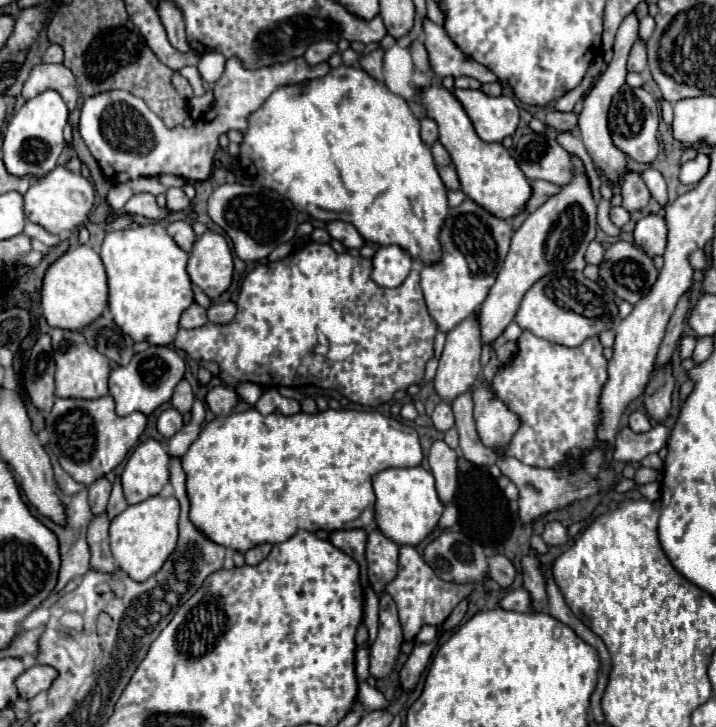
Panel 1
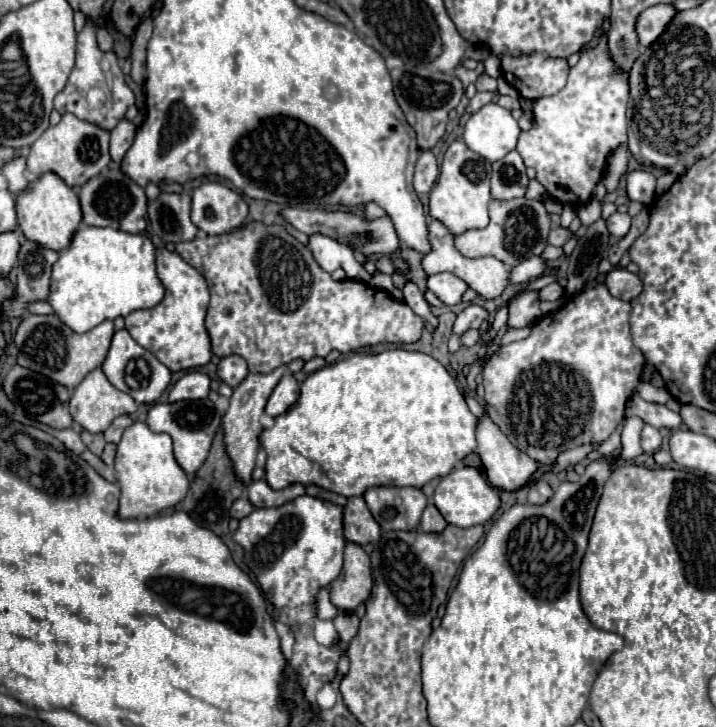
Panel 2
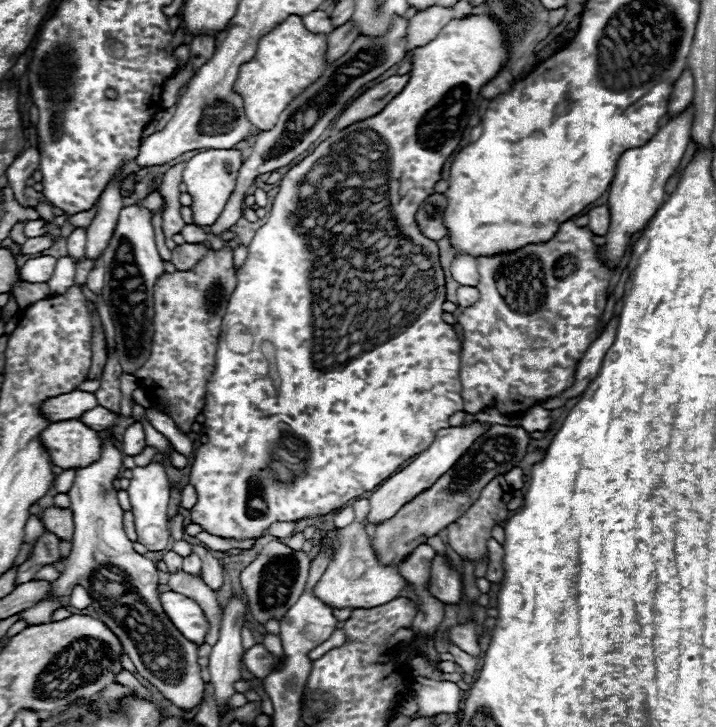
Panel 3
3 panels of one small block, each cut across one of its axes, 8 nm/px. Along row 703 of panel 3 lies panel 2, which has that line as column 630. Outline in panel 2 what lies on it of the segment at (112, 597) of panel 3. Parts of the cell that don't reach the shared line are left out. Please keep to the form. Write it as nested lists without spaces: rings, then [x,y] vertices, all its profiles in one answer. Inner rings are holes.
[[[632,170],[626,174],[628,198],[640,202],[642,206],[650,206],[654,202],[654,186],[656,178],[646,170]]]

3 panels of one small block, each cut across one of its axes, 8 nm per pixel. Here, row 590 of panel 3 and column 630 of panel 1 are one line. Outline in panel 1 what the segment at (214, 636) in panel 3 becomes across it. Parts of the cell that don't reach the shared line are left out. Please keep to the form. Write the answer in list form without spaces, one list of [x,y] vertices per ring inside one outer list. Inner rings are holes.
[[[630,172],[624,176],[620,194],[622,194],[622,208],[626,208],[630,214],[636,210],[642,210],[650,200],[650,192],[648,192],[644,180],[640,178],[640,174],[636,174],[636,172]]]

